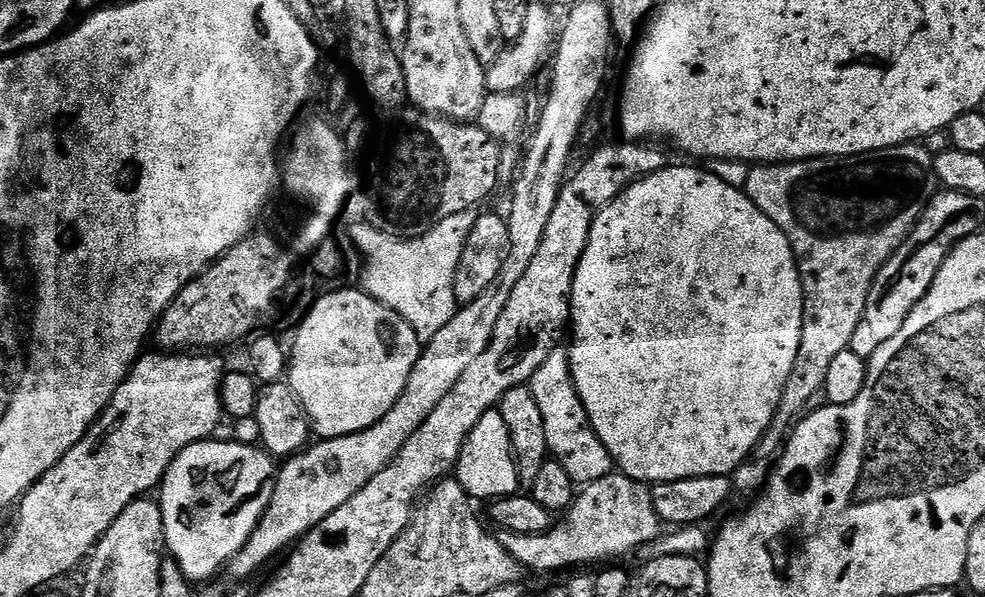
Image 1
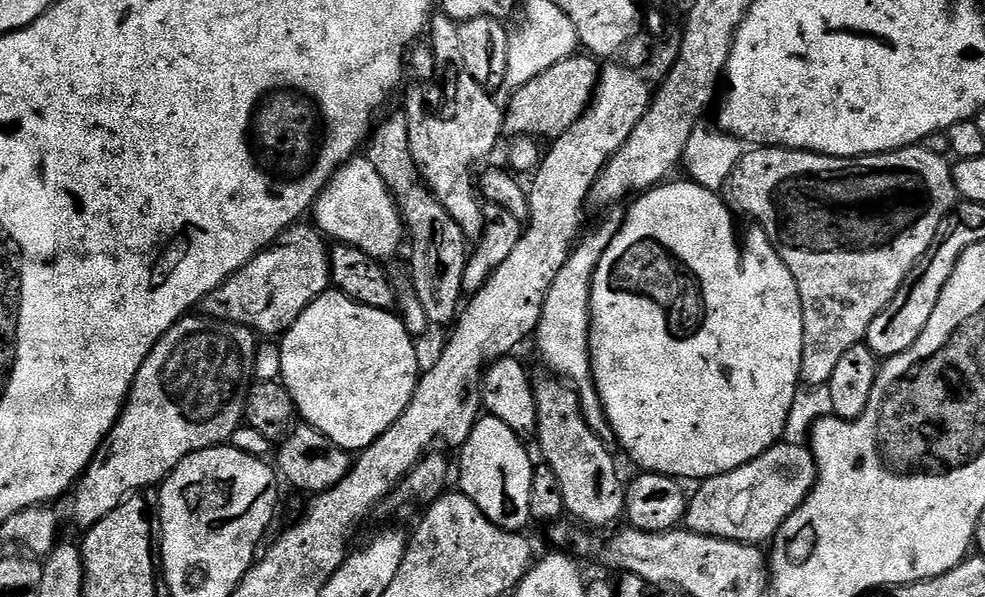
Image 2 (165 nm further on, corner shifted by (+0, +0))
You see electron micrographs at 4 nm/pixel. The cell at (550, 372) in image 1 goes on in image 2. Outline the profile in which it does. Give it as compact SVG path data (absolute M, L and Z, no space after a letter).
M608 216L592 233L585 235L572 249L570 258L562 270L558 270L558 278L554 278L554 286L550 286L550 294L546 294L546 302L542 306L542 318L534 333L536 348L549 368L549 373L563 378L571 384L578 396L582 414L586 418L586 426L598 434L603 444L611 445L614 437L612 427L604 413L596 383L592 377L592 355L590 354L590 334L592 333L592 279L598 270L598 262L602 262L602 254L606 254L606 246L618 234L621 217Z

